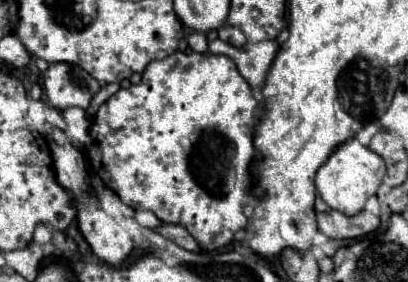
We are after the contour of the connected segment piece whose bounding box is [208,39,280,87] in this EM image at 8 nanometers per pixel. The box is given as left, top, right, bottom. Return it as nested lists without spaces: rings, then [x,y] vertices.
[[[212,39],[208,41],[208,51],[214,53],[224,53],[232,57],[240,69],[240,73],[250,81],[252,87],[260,87],[266,81],[266,75],[270,67],[274,65],[274,57],[278,55],[280,41],[270,39],[270,41],[258,41],[256,45],[248,45],[246,49],[236,49],[222,39]]]

